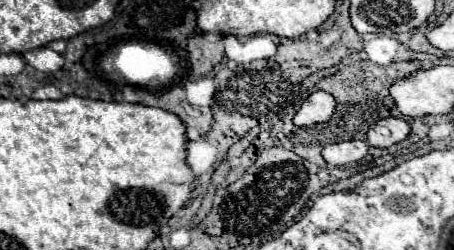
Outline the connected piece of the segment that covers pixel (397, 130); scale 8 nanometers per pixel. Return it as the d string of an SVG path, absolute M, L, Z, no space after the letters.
M387 117L377 121L369 133L367 133L367 143L371 147L391 147L403 139L407 139L409 135L409 123L405 119L395 119L395 117Z

